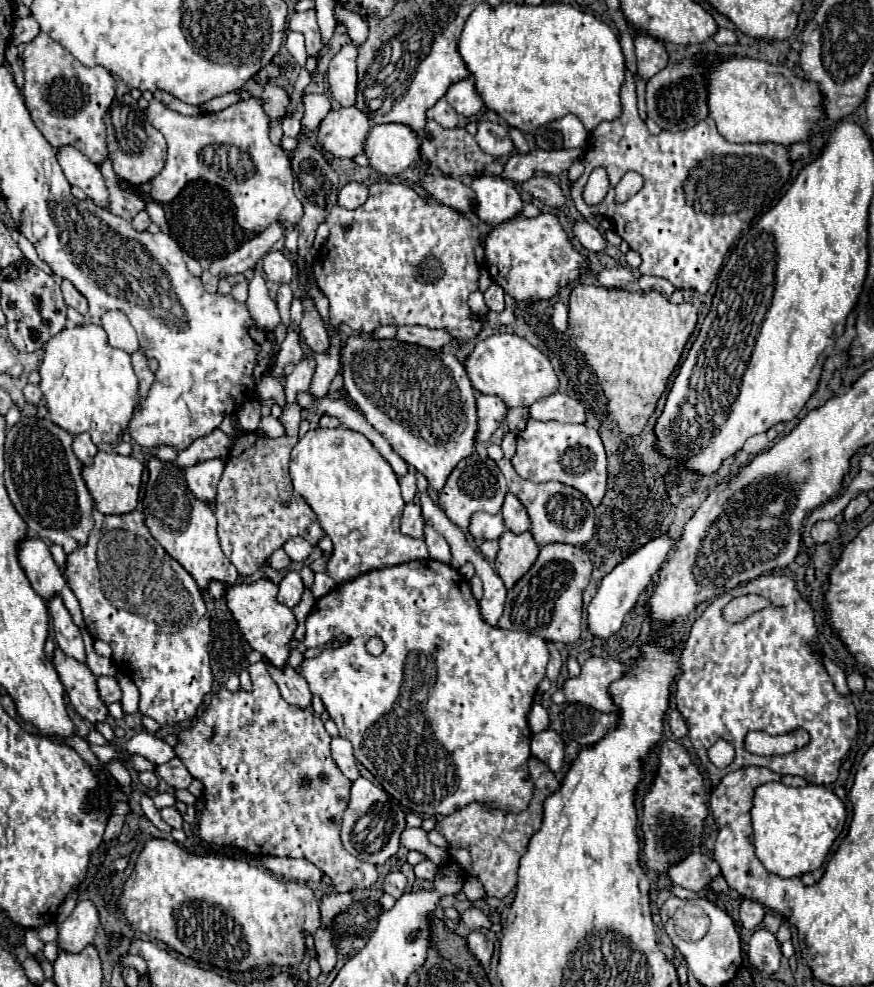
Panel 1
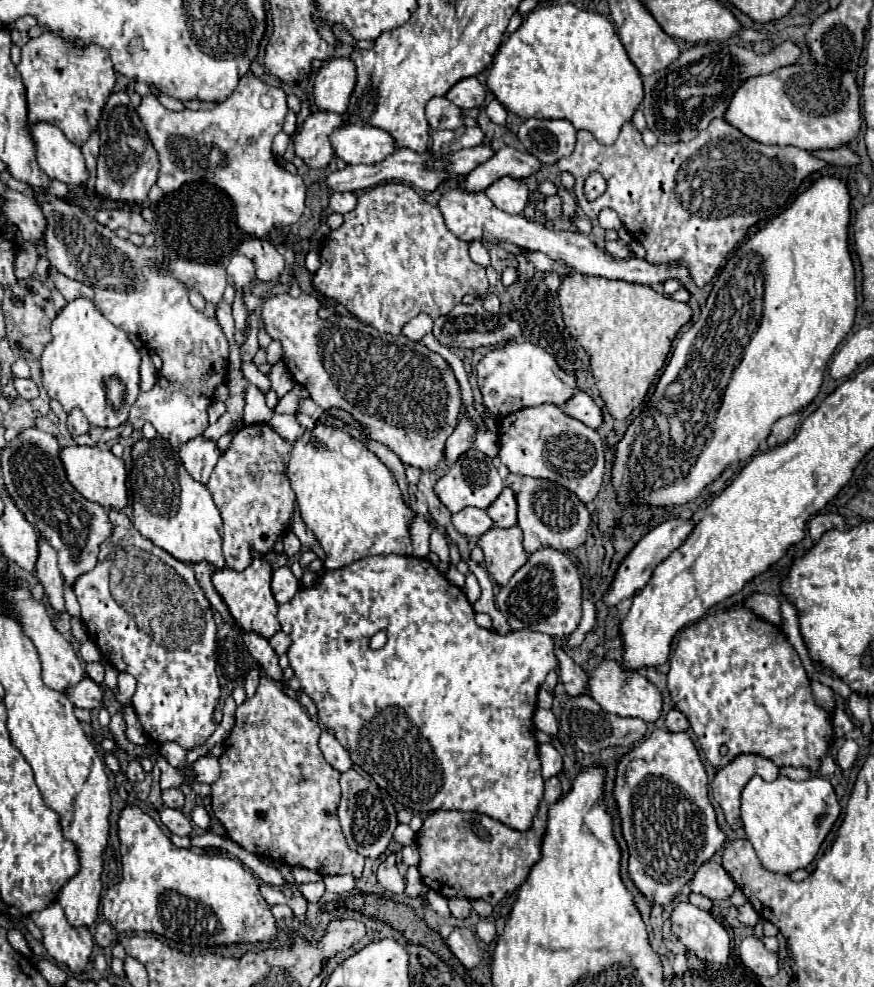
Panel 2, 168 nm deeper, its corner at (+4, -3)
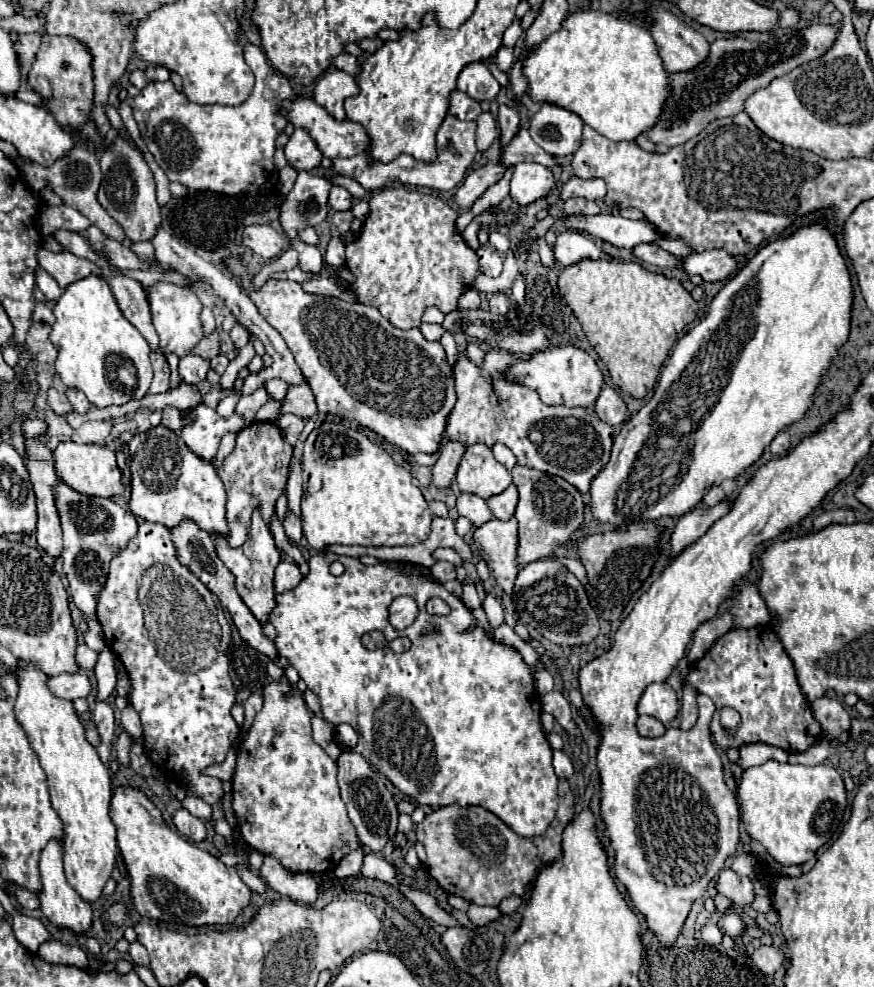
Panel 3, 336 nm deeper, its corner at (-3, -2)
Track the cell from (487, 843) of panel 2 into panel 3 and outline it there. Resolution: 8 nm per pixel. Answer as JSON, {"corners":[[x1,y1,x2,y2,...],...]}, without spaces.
{"corners":[[565,778,559,780,559,810,545,836,523,838,481,806,443,806,417,824,417,840,427,850,425,866,439,886,479,906,499,906,507,896,521,896,541,868,561,858,561,834,573,820,573,794]]}

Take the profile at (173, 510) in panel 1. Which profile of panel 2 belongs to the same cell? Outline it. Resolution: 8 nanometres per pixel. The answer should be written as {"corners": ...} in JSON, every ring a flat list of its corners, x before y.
{"corners":[[140,439,132,447,130,491,134,507,134,527,160,549,184,563,206,561,214,569,224,569,222,557,222,517,206,489,184,469,178,453,164,439]]}

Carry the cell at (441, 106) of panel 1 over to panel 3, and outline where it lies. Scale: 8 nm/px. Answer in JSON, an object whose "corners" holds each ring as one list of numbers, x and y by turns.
{"corners":[[455,90,455,92,451,94,449,114,461,116,461,120,477,120,477,116,481,114,481,106,479,106,479,102,473,100,469,94]]}

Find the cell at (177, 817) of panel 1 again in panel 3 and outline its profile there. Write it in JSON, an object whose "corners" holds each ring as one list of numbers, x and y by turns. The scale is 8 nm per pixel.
{"corners":[[181,808,181,810,175,812,173,822,175,822,177,830,179,830,183,836,187,836,187,838,191,838,191,840,195,840,195,842,203,842,203,840,207,838,207,828,205,828,205,824,203,824,199,818,191,816,185,808]]}

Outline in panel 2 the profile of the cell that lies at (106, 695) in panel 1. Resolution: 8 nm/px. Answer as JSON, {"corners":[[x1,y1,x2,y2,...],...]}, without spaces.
{"corners":[[86,677,76,687,68,689,68,699,76,707,94,709,94,707,100,707,102,705,102,701,104,701,104,689,102,689,102,685,98,685,90,677]]}

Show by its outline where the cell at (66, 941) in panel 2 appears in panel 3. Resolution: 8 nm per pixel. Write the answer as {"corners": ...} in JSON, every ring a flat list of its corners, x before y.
{"corners":[[49,840,47,846,41,852,39,860,39,872,41,872,41,892,39,892,39,904,41,912,47,916,47,920,55,926,65,926,79,932,87,932,91,928,91,906,75,892,75,888,69,886,65,872,63,872,63,844,59,840]]}

